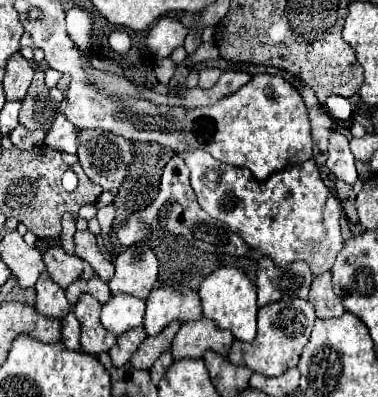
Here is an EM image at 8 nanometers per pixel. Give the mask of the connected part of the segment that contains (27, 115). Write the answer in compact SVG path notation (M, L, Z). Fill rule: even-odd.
M36 72L32 86L22 100L20 124L28 130L48 130L54 120L54 114L58 114L58 104L52 100L44 84L44 72Z

